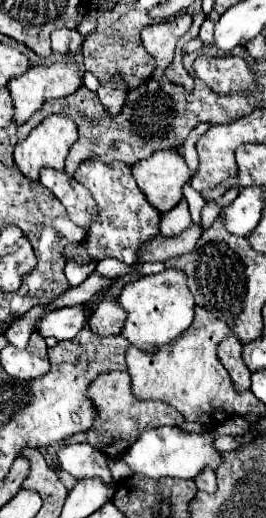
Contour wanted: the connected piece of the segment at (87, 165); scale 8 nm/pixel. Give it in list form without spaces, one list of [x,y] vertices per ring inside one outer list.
[[[85,160],[75,172],[75,180],[91,190],[91,194],[99,206],[99,216],[93,220],[93,224],[81,244],[73,244],[73,246],[65,248],[65,258],[67,260],[71,260],[71,258],[103,260],[107,256],[113,256],[125,264],[135,264],[139,246],[157,234],[161,214],[153,206],[147,204],[145,196],[141,194],[141,190],[137,188],[137,184],[131,176],[131,166],[117,164],[117,162],[103,164],[97,160]]]

